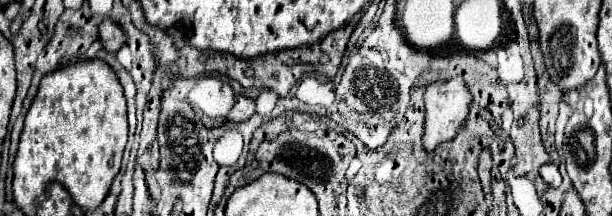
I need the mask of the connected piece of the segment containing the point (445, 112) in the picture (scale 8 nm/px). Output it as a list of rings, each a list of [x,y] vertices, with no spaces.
[[[461,78],[447,82],[435,82],[425,92],[425,136],[423,146],[427,150],[437,144],[455,138],[457,130],[467,118],[471,94],[467,92]]]

